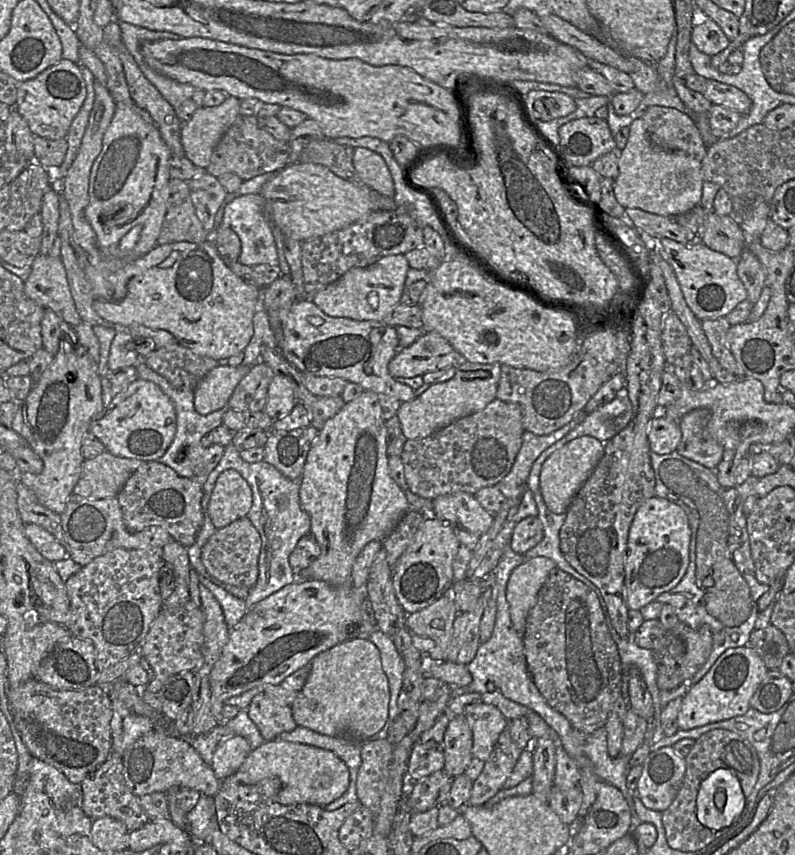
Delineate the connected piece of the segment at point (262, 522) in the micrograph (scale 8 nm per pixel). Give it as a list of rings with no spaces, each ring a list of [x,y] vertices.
[[[233,445],[226,446],[220,462],[209,474],[202,486],[203,496],[201,498],[201,507],[203,523],[195,542],[188,547],[188,556],[191,556],[192,562],[190,565],[199,575],[203,577],[209,575],[202,562],[201,554],[202,548],[216,531],[208,513],[209,500],[218,476],[221,472],[228,469],[237,471],[251,487],[253,503],[247,518],[258,530],[262,538],[262,547],[258,559],[258,578],[244,599],[246,605],[252,607],[282,587],[294,583],[297,579],[304,579],[301,572],[296,573],[290,566],[289,556],[296,547],[299,539],[310,533],[311,522],[309,515],[300,506],[300,484],[298,481],[285,477],[279,470],[265,461],[248,463],[240,457],[240,451]]]

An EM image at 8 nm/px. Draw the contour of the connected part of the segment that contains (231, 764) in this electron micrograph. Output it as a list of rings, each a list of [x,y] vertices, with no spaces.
[[[241,736],[224,737],[214,752],[210,767],[216,778],[234,775],[250,752],[248,741]]]

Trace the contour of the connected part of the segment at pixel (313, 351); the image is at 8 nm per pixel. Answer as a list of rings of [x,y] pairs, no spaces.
[[[299,299],[292,304],[282,321],[283,356],[299,372],[315,376],[339,377],[356,383],[365,390],[397,398],[408,402],[416,397],[414,389],[397,382],[388,372],[388,364],[399,351],[399,338],[396,328],[374,320],[354,320],[347,317],[333,317],[325,314],[310,299]]]

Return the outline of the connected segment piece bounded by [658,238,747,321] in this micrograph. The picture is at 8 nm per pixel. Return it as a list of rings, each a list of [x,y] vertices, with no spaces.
[[[661,238],[658,243],[675,272],[687,305],[699,320],[726,317],[740,302],[747,299],[747,290],[737,274],[736,259],[712,250],[699,240],[685,245]]]

